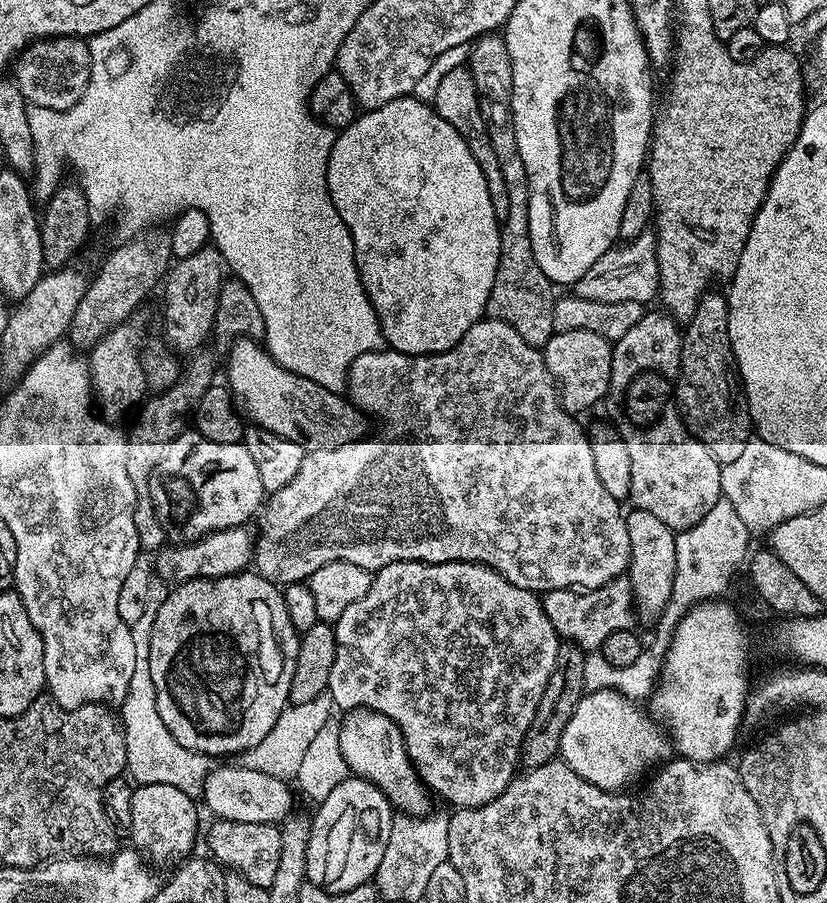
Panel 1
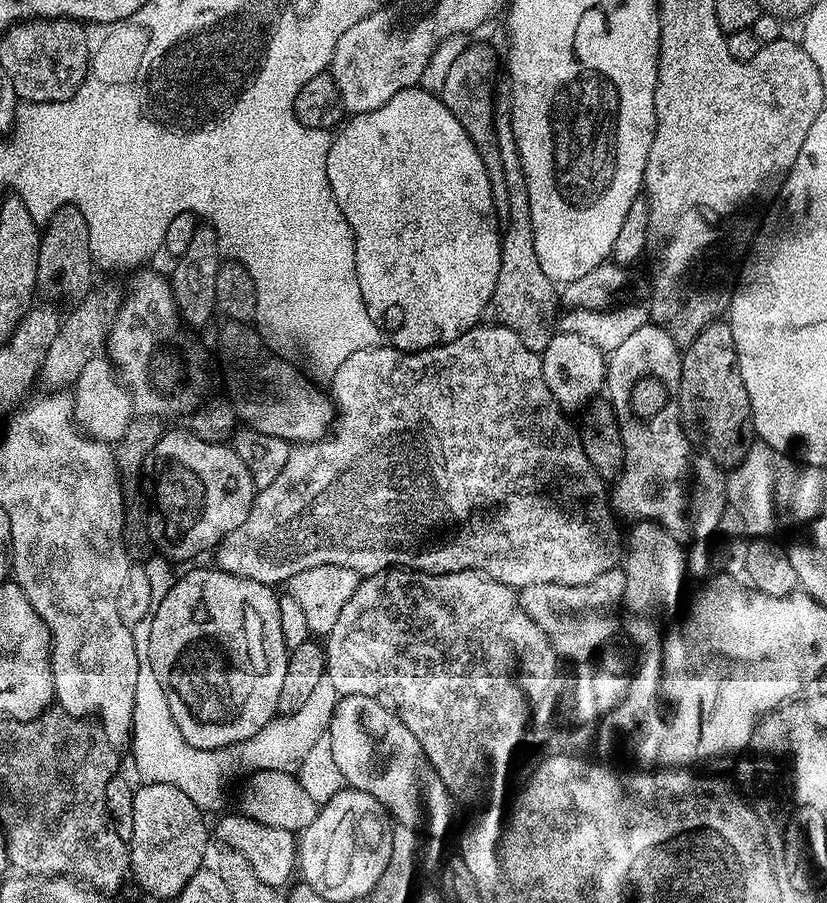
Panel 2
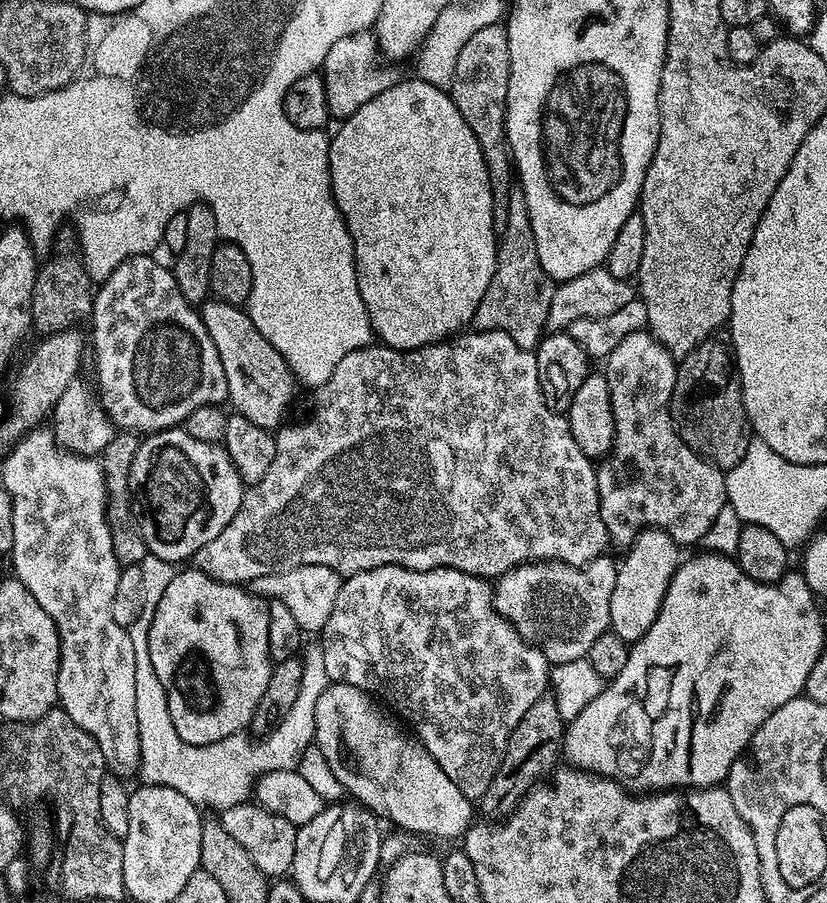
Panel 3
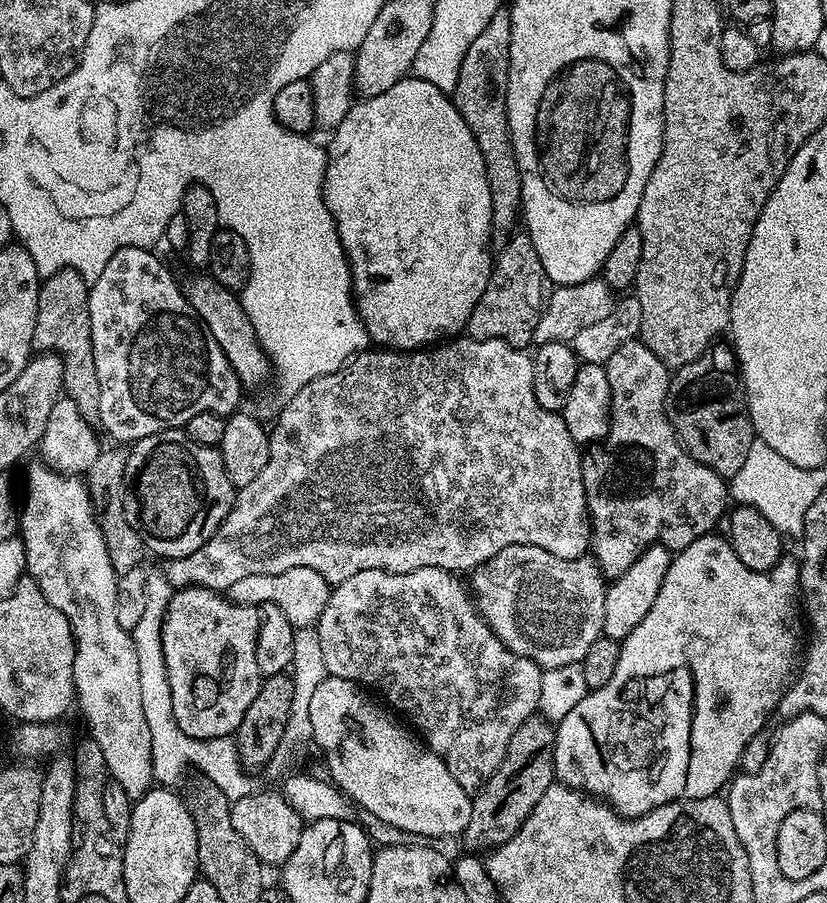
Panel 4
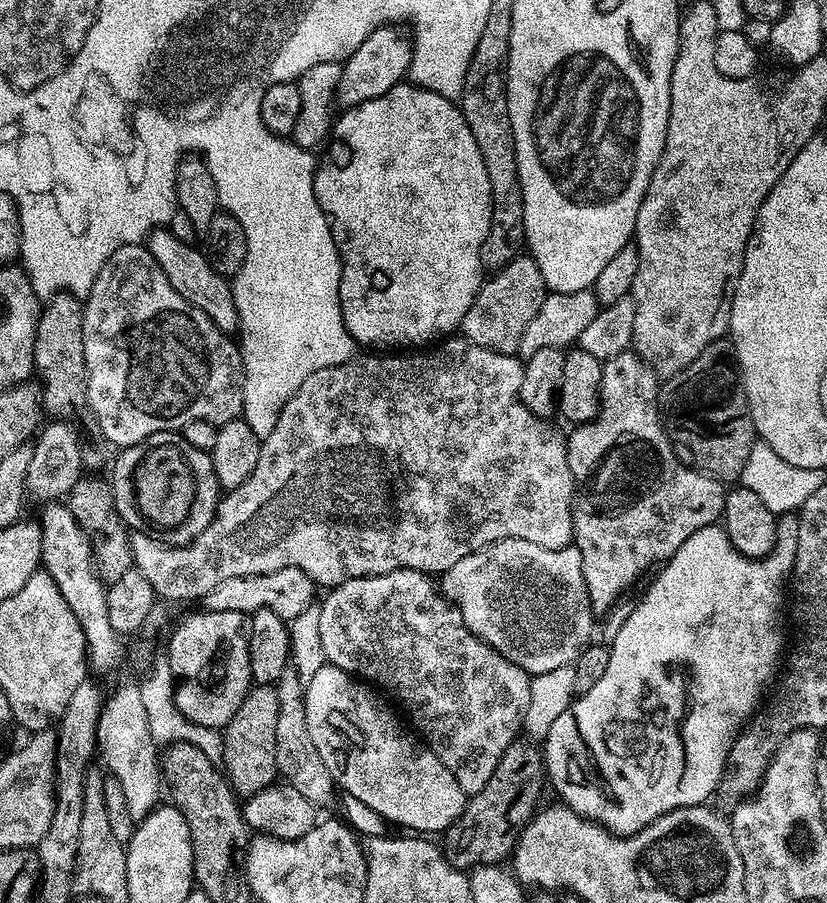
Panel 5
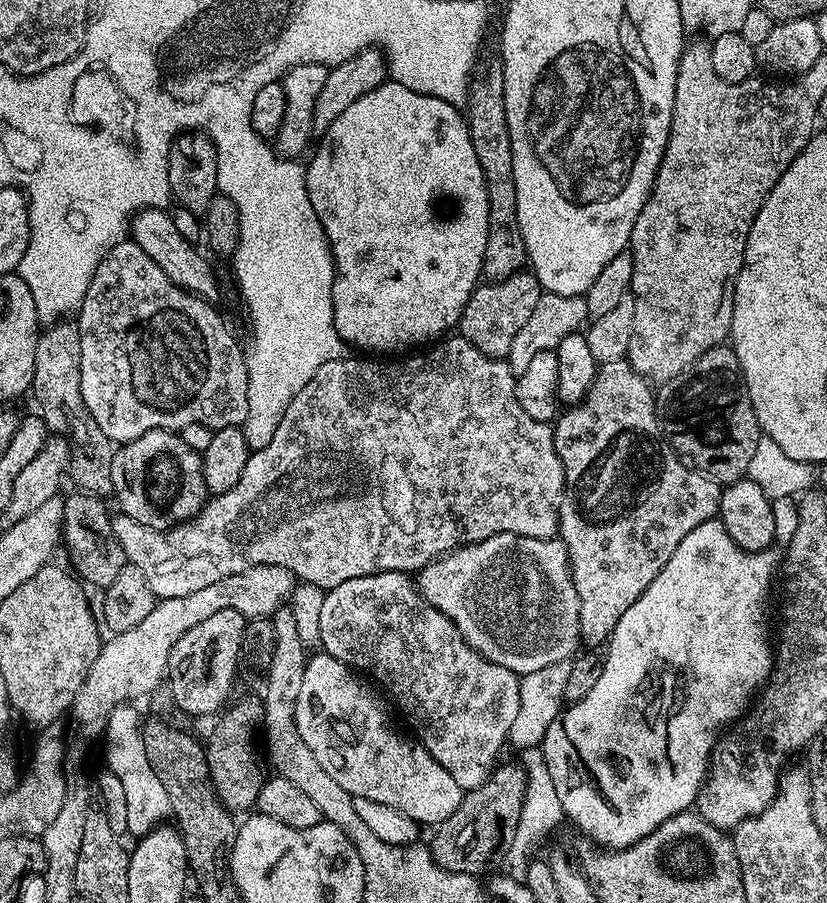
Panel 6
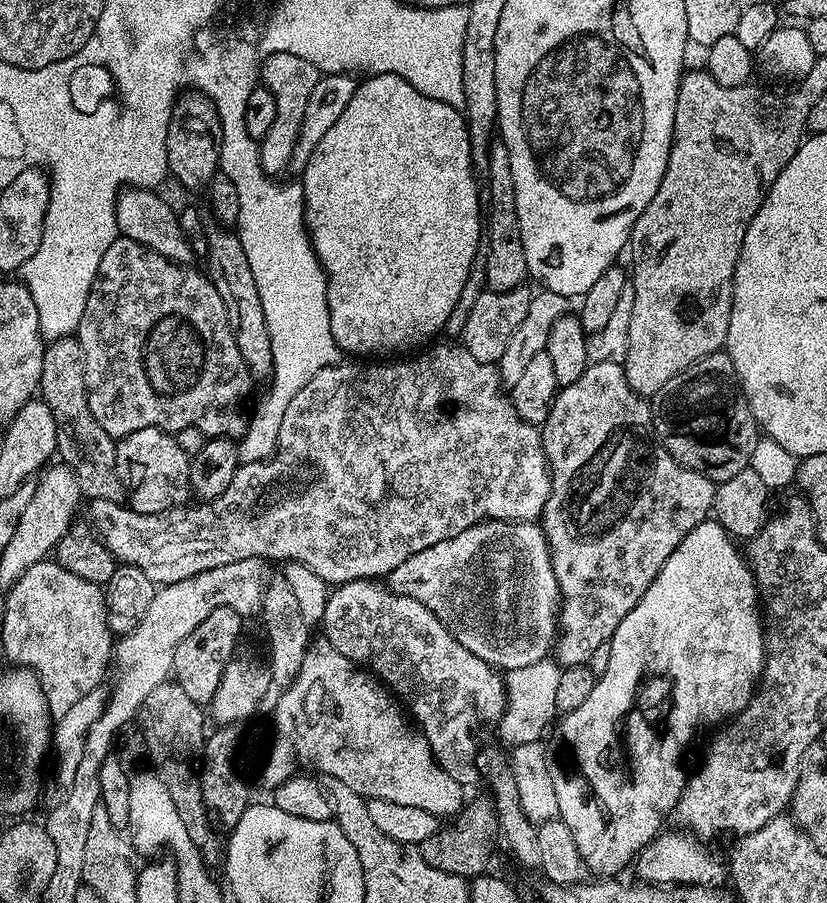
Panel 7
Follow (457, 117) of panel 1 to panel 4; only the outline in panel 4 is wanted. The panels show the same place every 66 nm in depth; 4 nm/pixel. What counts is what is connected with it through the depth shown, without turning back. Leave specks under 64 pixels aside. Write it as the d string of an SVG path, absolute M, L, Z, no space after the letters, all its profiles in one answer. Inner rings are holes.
M501 6L490 18L490 26L470 42L466 58L458 70L458 82L450 94L458 114L470 126L478 150L482 150L486 162L486 183L490 186L490 210L492 211L491 243L503 246L517 231L522 220L522 178L512 145L508 125L508 71L510 70L510 34L512 18L507 7Z

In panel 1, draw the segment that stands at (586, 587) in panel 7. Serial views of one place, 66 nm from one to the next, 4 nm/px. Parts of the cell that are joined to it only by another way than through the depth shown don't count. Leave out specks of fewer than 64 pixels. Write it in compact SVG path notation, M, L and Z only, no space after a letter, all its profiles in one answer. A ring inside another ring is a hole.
M645 311L644 317L638 321L627 334L622 334L620 340L612 344L612 373L610 374L610 386L608 387L608 395L606 397L606 405L608 404L608 412L611 423L619 432L622 442L626 442L626 450L630 454L630 494L628 500L631 507L641 508L644 511L650 511L655 517L660 518L666 526L673 530L681 530L694 527L694 525L706 517L710 513L714 504L720 500L722 493L720 491L720 470L721 463L715 460L710 454L708 447L698 438L694 438L689 434L684 426L684 419L680 416L680 408L676 405L676 379L680 376L680 341L682 339L682 328L673 317L669 316L667 311L660 312Z

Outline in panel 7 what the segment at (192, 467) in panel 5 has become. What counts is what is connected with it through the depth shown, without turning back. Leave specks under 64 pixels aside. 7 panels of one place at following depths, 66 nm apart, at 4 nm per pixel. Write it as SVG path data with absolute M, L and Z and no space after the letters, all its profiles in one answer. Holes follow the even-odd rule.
M162 428L134 430L134 434L119 437L116 446L118 478L122 478L127 503L136 512L158 514L172 508L183 508L193 495L190 486L190 457L178 446L175 435Z

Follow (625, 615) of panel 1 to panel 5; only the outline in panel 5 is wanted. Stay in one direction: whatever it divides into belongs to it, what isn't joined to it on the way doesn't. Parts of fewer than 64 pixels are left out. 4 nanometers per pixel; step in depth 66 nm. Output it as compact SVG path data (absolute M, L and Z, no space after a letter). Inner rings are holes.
M522 538L499 540L474 554L466 554L466 558L458 558L458 562L439 577L438 587L444 599L452 601L460 611L474 635L502 654L502 658L526 670L531 677L575 664L593 639L594 613L586 578L582 574L582 554L575 546L546 550L546 546L537 546Z

